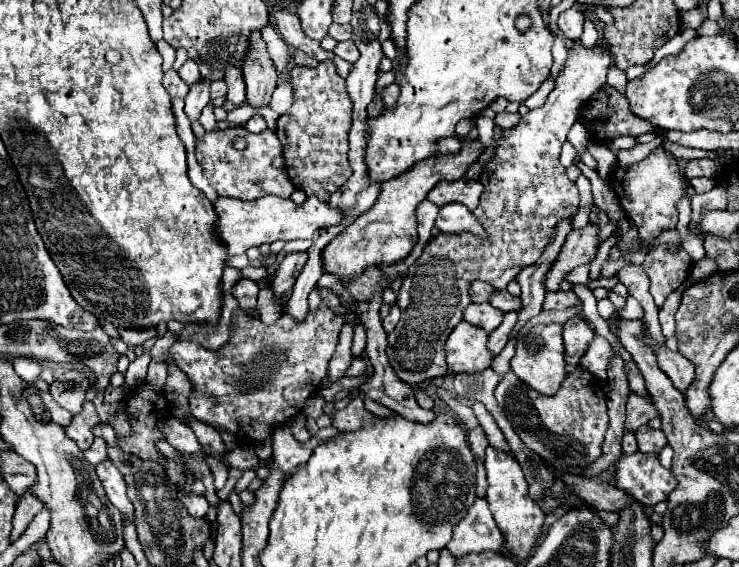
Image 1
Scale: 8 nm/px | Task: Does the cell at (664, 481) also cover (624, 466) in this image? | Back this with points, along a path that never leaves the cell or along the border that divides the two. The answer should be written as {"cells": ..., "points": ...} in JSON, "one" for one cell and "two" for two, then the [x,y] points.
{"cells":"one","points":[[653,485],[636,469]]}

